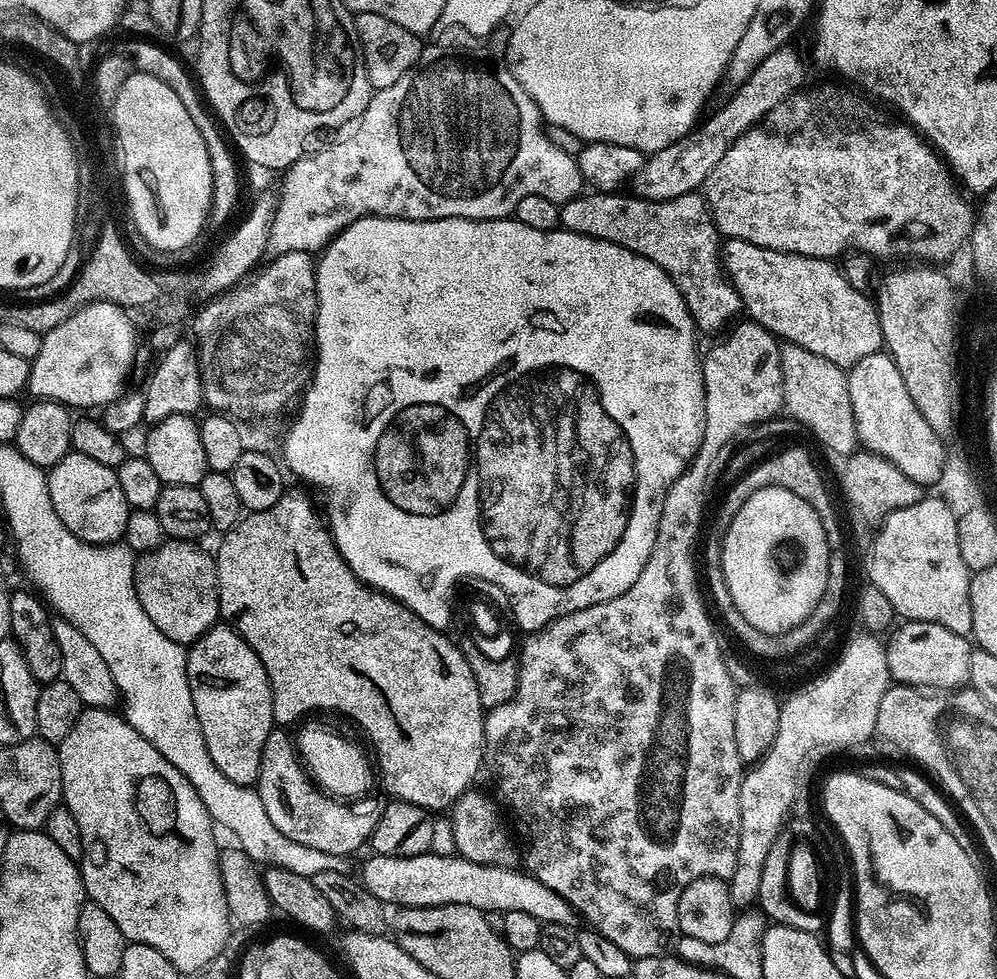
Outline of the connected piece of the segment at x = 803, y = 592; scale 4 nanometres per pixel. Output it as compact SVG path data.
M766 486L758 494L750 494L742 502L742 510L734 514L730 526L724 532L724 544L720 547L726 586L730 590L733 606L738 610L740 620L747 624L753 633L771 638L789 632L798 626L818 606L818 598L826 590L828 581L828 557L830 545L818 514L806 498L790 494L778 486Z

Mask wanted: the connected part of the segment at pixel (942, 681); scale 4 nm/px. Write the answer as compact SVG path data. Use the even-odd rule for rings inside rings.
M910 620L901 625L901 628L897 627L888 637L893 636L886 640L885 654L889 677L896 684L908 684L910 690L914 690L918 696L943 698L961 695L968 686L966 654L970 650L969 645L950 630L934 626L934 622Z

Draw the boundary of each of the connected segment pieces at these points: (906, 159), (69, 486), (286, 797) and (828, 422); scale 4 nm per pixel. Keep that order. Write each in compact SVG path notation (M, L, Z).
M820 84L817 88L811 86L801 88L794 95L786 97L781 104L774 106L774 110L770 110L770 114L766 114L754 127L747 128L736 139L734 146L730 146L730 150L722 154L718 166L710 170L702 185L702 195L712 212L712 221L716 223L717 233L724 238L745 240L766 250L813 256L819 260L832 260L845 254L860 253L871 256L877 262L910 260L906 262L923 262L928 266L940 266L943 260L950 259L959 250L963 240L965 243L971 237L974 208L968 205L969 197L962 191L957 177L950 171L940 153L911 124L895 115L892 117L890 113L883 112L876 105L879 103L873 102L867 95L859 91L851 92L850 89L843 88L848 86L840 84Z
M71 451L64 455L62 462L47 469L47 473L50 502L54 502L54 510L70 534L91 544L115 544L124 540L130 509L122 495L115 468L104 466L86 454Z
M273 730L270 738L266 738L266 746L262 746L258 791L270 822L274 822L286 838L294 838L294 842L302 842L302 846L351 857L352 852L371 841L376 816L359 812L348 805L351 803L333 798L317 787L297 753L293 737L284 732L287 731Z
M787 342L780 344L780 369L787 415L799 427L801 424L806 431L812 432L813 438L822 447L837 452L837 457L843 458L857 451L847 371L834 362L826 362L826 358L821 358L819 354L810 354L810 350Z

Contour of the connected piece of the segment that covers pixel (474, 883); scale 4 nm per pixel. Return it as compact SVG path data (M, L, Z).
M431 851L423 852L417 856L378 856L369 855L369 860L363 861L362 868L368 871L367 880L363 881L364 887L370 890L385 905L399 906L400 908L429 908L430 906L446 906L447 904L469 904L478 909L479 912L500 911L502 913L510 910L523 910L533 918L538 918L540 923L575 925L578 913L572 904L562 898L562 894L556 894L550 890L550 886L542 886L538 878L534 878L527 871L515 872L512 866L502 864L479 864L470 862L465 856L455 854L448 857L440 857Z

